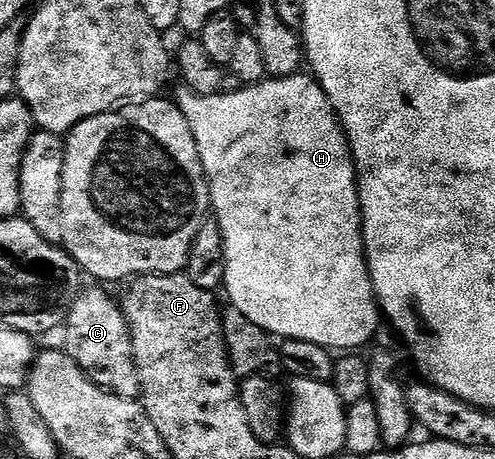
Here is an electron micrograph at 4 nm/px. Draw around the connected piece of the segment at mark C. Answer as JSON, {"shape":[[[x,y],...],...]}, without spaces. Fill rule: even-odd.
{"shape":[[[94,286],[79,291],[74,297],[64,321],[66,345],[64,351],[89,376],[90,381],[106,392],[116,394],[125,400],[138,400],[142,394],[142,383],[134,369],[134,347],[130,341],[130,327],[122,305],[105,292],[105,287]]]}

